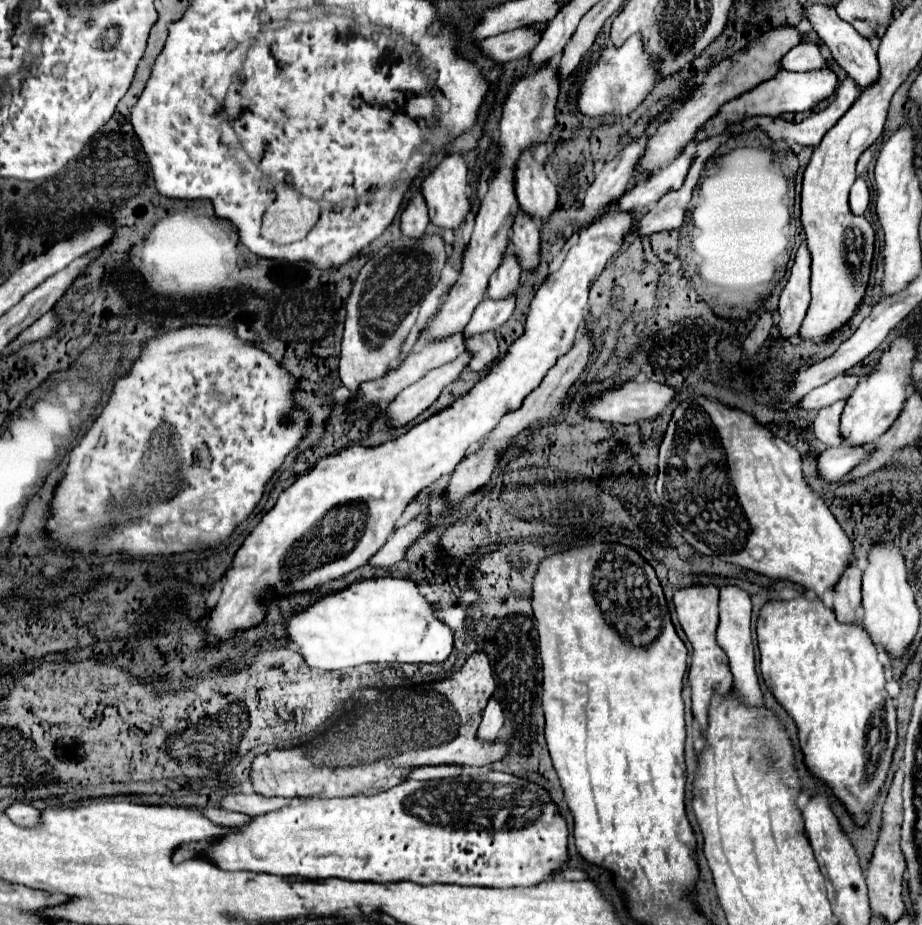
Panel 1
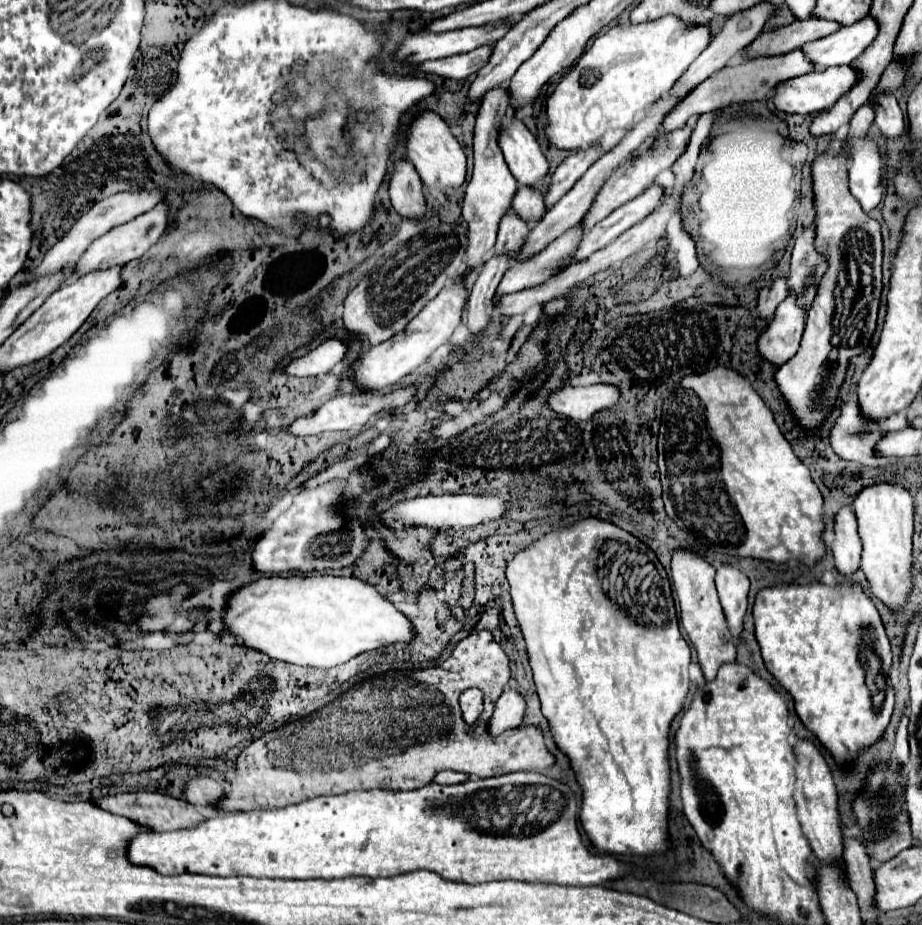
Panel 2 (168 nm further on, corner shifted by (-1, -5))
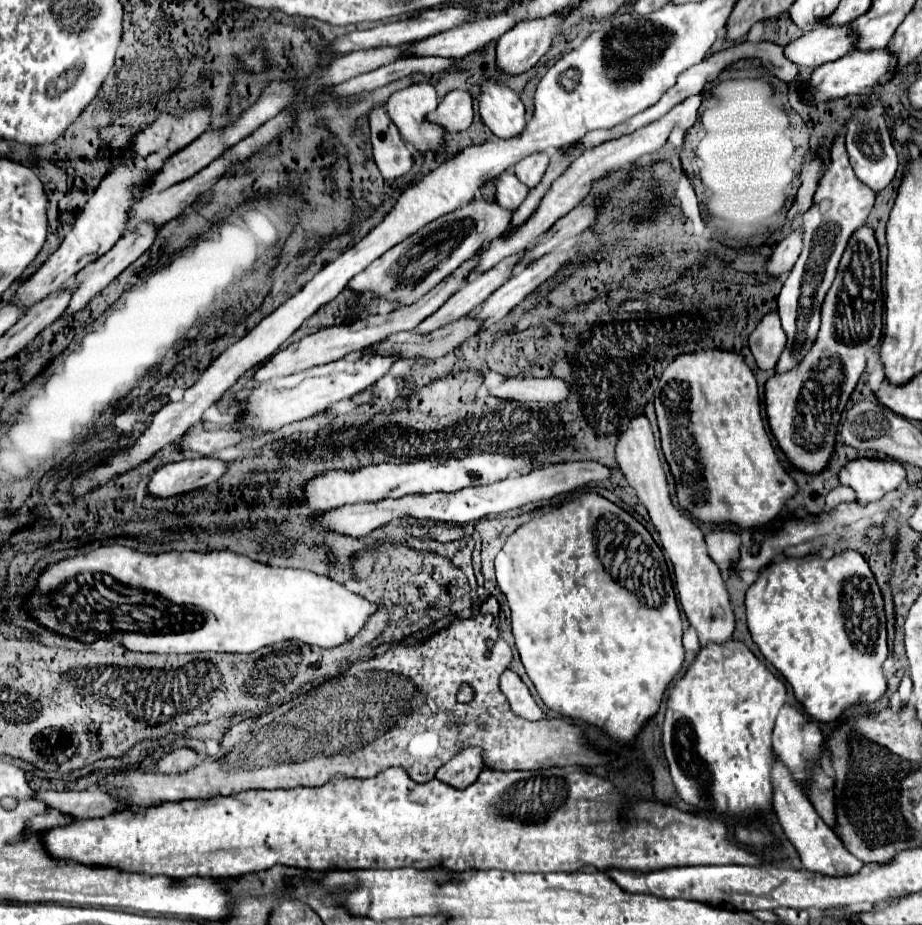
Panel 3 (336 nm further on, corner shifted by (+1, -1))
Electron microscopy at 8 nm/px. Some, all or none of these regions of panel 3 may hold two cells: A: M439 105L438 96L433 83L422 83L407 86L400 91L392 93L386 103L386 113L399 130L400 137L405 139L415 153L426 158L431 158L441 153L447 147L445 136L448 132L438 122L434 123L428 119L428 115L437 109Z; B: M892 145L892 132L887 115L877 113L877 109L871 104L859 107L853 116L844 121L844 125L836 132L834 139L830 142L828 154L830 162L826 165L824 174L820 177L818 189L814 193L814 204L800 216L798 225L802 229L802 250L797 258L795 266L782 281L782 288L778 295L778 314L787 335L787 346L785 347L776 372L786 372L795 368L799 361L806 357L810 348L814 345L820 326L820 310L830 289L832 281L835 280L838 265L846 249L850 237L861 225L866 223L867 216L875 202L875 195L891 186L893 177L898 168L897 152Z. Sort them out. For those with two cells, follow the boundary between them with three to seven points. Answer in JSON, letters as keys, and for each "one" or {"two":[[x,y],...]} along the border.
{"A":"one","B":{"two":[[852,116],[847,123],[845,134],[845,146],[849,163],[854,174],[875,193]]}}

